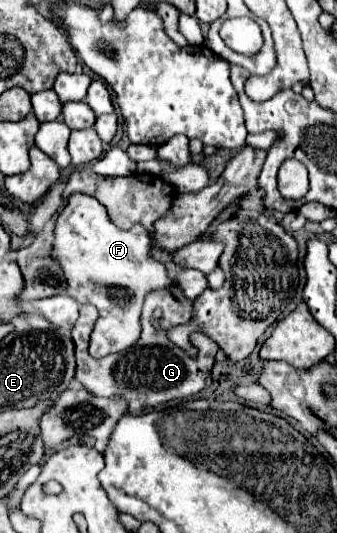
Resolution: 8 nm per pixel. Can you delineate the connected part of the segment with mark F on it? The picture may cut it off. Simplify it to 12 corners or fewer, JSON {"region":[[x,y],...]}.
{"region":[[75,194],[53,254],[67,294],[93,304],[89,352],[141,336],[149,292],[171,284],[143,226],[117,228]]}

